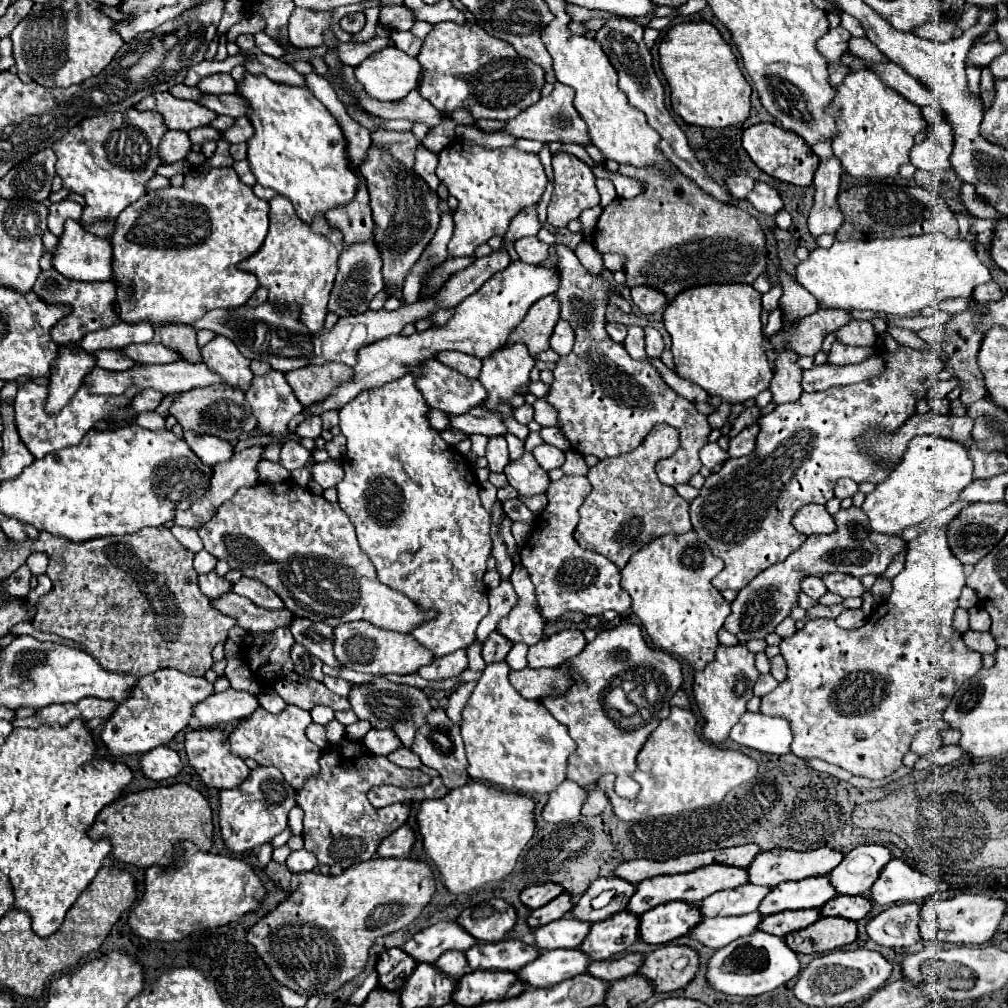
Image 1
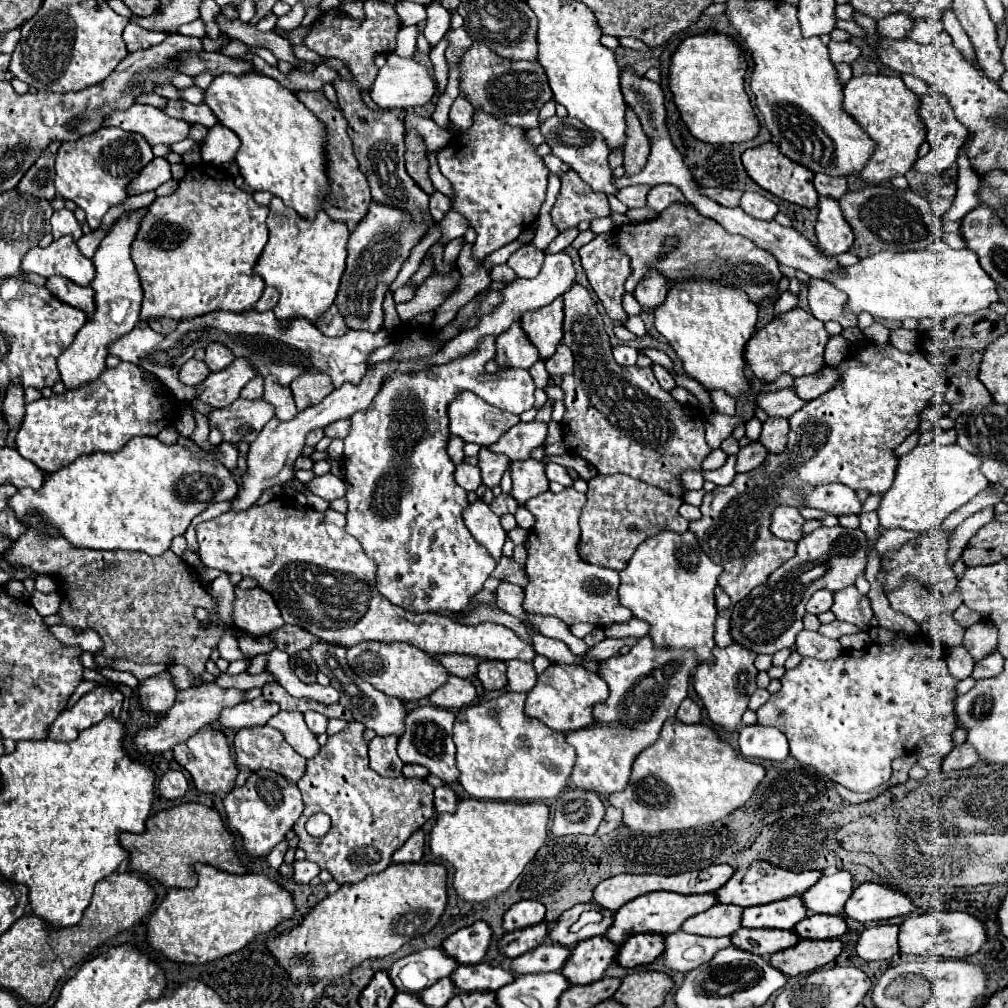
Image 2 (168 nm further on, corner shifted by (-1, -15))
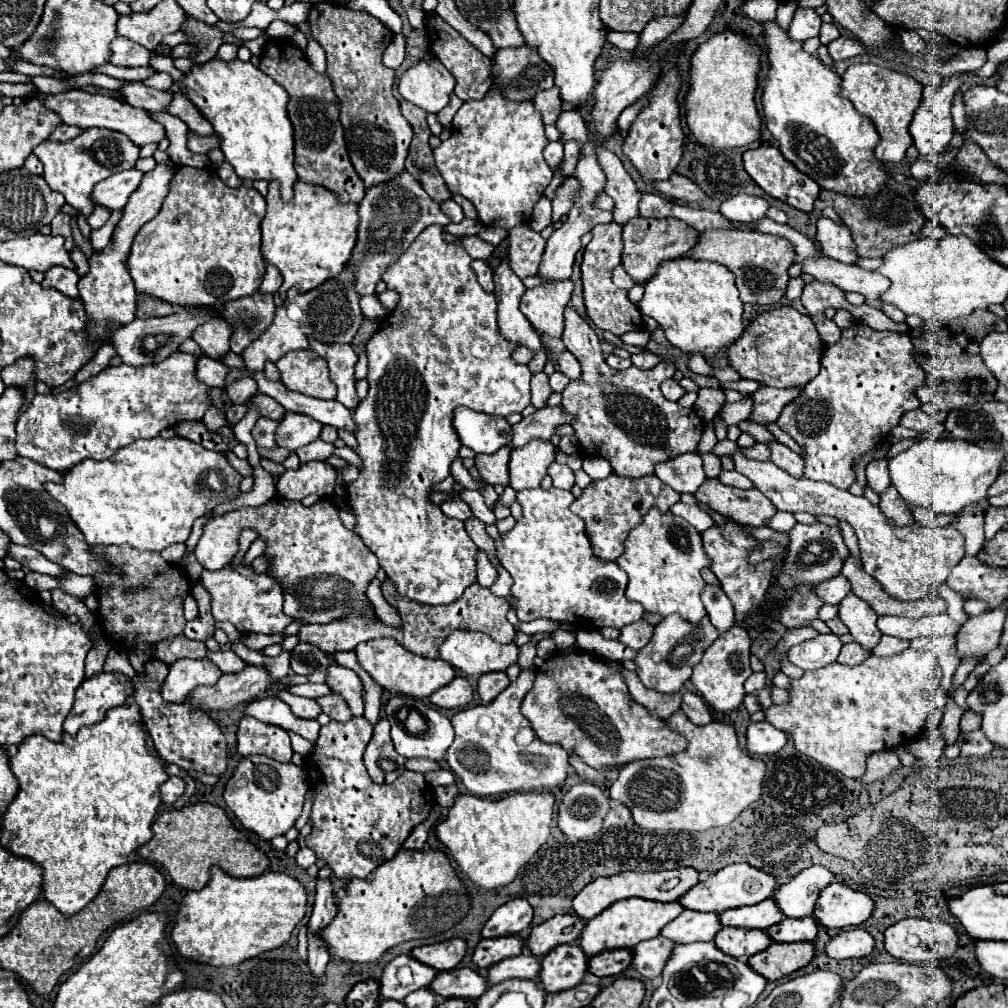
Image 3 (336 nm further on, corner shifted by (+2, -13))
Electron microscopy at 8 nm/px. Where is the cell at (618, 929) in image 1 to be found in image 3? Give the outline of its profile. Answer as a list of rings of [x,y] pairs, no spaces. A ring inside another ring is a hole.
[[[559,945],[543,957],[543,969],[539,971],[539,985],[545,993],[559,993],[579,985],[587,971],[587,955],[579,945]]]

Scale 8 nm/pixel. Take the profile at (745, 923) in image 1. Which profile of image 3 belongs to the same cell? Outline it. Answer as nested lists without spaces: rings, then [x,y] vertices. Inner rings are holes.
[[[661,935],[647,939],[647,941],[641,941],[639,945],[635,945],[631,949],[631,953],[633,953],[631,967],[635,971],[639,971],[643,977],[655,979],[661,975],[663,965],[667,963],[673,947],[675,947],[675,943],[671,943],[669,939],[665,939]]]

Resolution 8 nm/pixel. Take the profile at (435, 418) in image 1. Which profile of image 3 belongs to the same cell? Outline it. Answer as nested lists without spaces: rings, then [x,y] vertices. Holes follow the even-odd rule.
[[[457,457],[457,459],[453,461],[453,465],[451,465],[451,475],[453,475],[453,479],[455,479],[461,487],[465,487],[465,489],[483,491],[483,487],[485,487],[483,481],[477,481],[477,479],[473,479],[473,477],[469,475],[469,471],[461,465],[461,457]]]

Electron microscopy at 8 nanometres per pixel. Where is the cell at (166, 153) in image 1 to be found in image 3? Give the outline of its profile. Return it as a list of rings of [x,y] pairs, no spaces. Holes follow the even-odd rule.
[[[135,169],[115,173],[107,177],[107,181],[101,181],[99,185],[95,185],[95,193],[91,193],[91,199],[95,201],[95,205],[101,205],[109,211],[123,209],[129,201],[129,195],[139,187],[141,179],[143,179],[143,173]]]

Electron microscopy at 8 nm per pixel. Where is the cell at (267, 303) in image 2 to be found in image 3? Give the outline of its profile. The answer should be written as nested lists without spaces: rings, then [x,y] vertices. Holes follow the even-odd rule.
[[[267,265],[267,273],[263,277],[263,283],[259,287],[259,293],[275,293],[283,283],[283,277],[279,273],[279,269],[275,269],[273,265]]]

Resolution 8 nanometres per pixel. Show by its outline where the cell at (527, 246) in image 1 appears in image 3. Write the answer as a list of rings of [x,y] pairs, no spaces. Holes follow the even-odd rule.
[[[517,225],[509,231],[509,263],[511,269],[521,277],[535,277],[539,271],[539,261],[545,249],[545,239],[529,229],[529,225]]]

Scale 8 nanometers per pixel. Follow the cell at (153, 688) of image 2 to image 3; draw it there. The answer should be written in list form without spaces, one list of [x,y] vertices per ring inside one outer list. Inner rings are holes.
[[[179,659],[169,667],[163,683],[163,699],[167,703],[181,703],[199,685],[213,685],[221,677],[221,669],[209,659]]]

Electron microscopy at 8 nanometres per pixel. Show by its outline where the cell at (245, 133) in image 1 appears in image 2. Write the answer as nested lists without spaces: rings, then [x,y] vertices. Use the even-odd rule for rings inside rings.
[[[216,125],[216,127],[210,129],[208,137],[204,139],[204,143],[200,147],[200,153],[202,153],[202,159],[206,163],[222,165],[222,163],[234,161],[234,155],[238,153],[238,147],[240,147],[238,135],[234,135],[234,131],[226,129],[222,125]]]

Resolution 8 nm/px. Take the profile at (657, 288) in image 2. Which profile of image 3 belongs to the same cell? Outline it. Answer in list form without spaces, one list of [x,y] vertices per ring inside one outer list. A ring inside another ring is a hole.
[[[635,217],[627,225],[623,225],[621,265],[639,285],[645,285],[647,279],[653,277],[653,273],[657,271],[657,265],[661,261],[687,255],[699,243],[699,235],[701,233],[697,229],[693,229],[691,225],[687,225],[685,221],[675,219],[675,217],[663,217],[663,219]]]

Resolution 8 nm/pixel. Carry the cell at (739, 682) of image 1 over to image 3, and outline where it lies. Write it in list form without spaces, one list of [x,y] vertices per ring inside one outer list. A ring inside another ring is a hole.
[[[733,625],[727,633],[721,633],[717,637],[717,641],[703,653],[701,663],[693,667],[691,683],[715,711],[729,713],[741,705],[745,697],[743,683],[753,673],[749,667],[749,647],[751,647],[751,639],[747,631],[743,627]]]

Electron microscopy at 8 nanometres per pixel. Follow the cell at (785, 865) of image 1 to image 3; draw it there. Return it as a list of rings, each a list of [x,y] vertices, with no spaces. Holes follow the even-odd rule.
[[[735,863],[735,865],[727,865],[721,871],[709,875],[705,881],[699,881],[693,889],[689,889],[683,897],[679,897],[679,905],[683,905],[685,909],[691,911],[727,911],[727,909],[735,909],[735,907],[743,907],[743,905],[755,905],[759,901],[765,901],[767,897],[771,897],[775,891],[775,877],[767,875],[759,869],[753,869],[747,863]]]

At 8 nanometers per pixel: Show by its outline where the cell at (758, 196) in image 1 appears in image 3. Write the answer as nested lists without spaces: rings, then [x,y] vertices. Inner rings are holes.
[[[735,195],[729,197],[727,201],[721,203],[719,213],[723,213],[727,219],[731,221],[759,221],[765,217],[765,211],[769,209],[769,203],[761,197],[753,197],[753,195]]]

